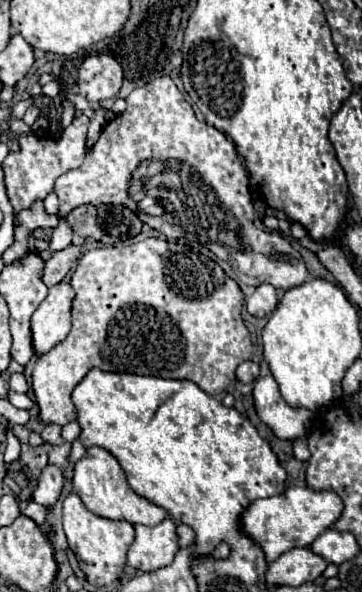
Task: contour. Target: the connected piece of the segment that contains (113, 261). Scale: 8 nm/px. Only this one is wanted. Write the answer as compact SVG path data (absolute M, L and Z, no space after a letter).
M148 238L144 242L136 242L124 248L116 248L116 246L104 246L104 248L94 248L88 250L80 260L78 266L72 274L72 282L70 282L76 290L76 300L72 306L72 330L66 336L64 342L56 344L50 352L38 356L36 364L34 364L34 372L32 372L32 388L36 394L36 402L40 406L40 420L50 424L68 424L74 422L78 418L78 410L72 402L72 390L74 386L92 370L92 368L100 368L104 372L128 372L128 374L140 374L140 376L160 376L160 378L178 378L178 380L190 380L194 384L198 384L206 394L210 396L218 396L222 392L226 392L228 384L232 384L236 380L236 368L238 364L242 364L244 360L248 360L252 356L252 342L250 342L250 332L242 322L242 304L244 304L244 294L240 290L240 286L226 276L226 272L208 256L182 246L178 242L168 242L168 240L160 240L160 238Z

